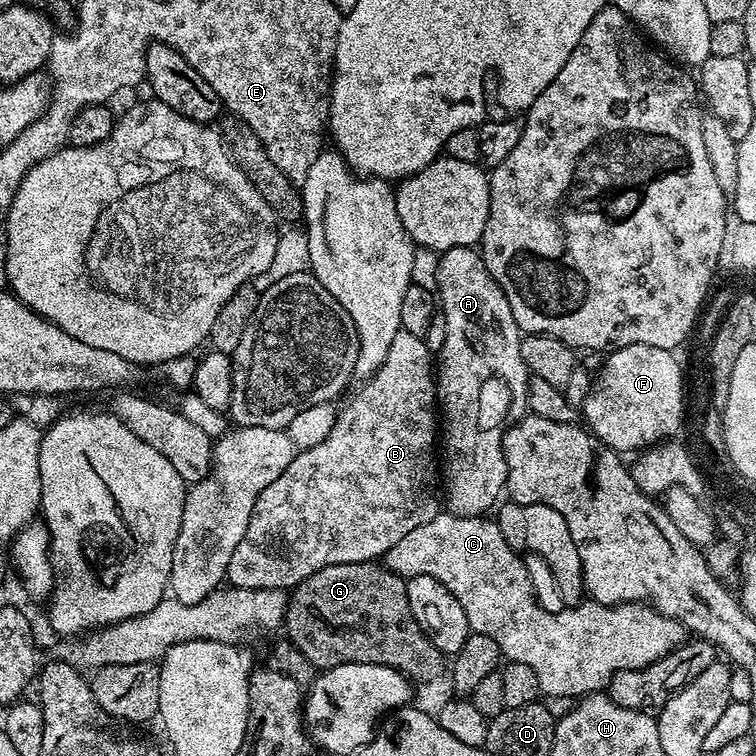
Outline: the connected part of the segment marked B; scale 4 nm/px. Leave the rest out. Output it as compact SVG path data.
M403 330L394 334L394 342L390 342L390 354L386 354L386 362L382 362L382 366L378 366L375 374L363 381L359 387L360 389L344 405L342 403L339 405L330 434L326 434L326 438L322 438L322 442L318 442L314 450L306 450L306 454L298 454L298 458L294 458L294 462L290 462L290 466L286 466L286 470L282 470L282 474L274 478L274 482L270 482L270 486L266 486L262 494L258 494L258 502L254 502L254 510L250 514L250 526L246 526L246 535L242 537L242 542L238 542L238 550L234 550L234 558L230 558L226 580L231 587L291 590L306 578L310 578L310 574L326 566L367 560L379 561L388 553L390 546L402 542L402 538L406 538L406 534L410 534L414 526L422 526L440 515L442 500L438 495L438 401L434 354L426 346L424 337Z

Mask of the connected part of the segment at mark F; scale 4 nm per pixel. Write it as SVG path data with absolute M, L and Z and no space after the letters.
M645 344L609 351L606 356L608 361L601 366L600 373L595 373L592 389L582 409L582 420L585 420L583 423L587 431L607 448L613 448L621 454L647 450L654 444L675 437L672 435L679 430L680 419L684 416L684 376L680 373L679 362L672 356L675 355L669 349Z

